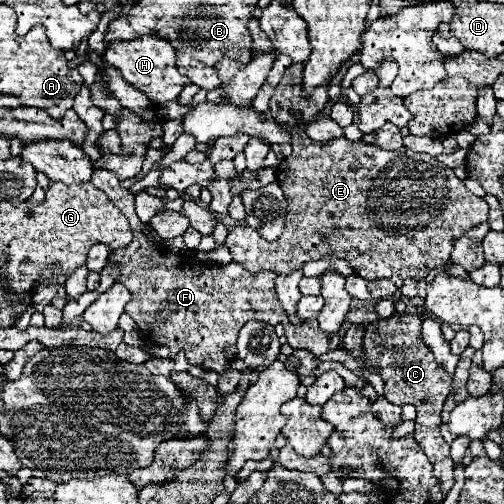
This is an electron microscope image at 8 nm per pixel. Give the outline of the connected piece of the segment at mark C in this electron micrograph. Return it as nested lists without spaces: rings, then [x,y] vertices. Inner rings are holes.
[[[394,314],[388,320],[374,320],[372,324],[368,324],[364,334],[364,350],[366,350],[366,360],[372,362],[372,366],[378,368],[378,374],[384,378],[386,384],[384,396],[388,398],[388,402],[398,406],[414,404],[418,408],[414,440],[430,458],[434,474],[438,478],[438,486],[446,496],[454,484],[452,476],[454,462],[450,458],[450,444],[440,436],[440,424],[442,424],[440,412],[450,394],[454,374],[448,374],[446,370],[436,366],[432,352],[424,346],[420,338],[420,318],[414,314],[404,314],[404,316]]]

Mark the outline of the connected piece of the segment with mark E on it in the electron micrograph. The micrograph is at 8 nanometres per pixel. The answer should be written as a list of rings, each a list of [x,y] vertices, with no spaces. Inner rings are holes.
[[[300,128],[292,130],[292,154],[282,160],[276,170],[278,184],[288,200],[286,224],[276,242],[260,238],[260,234],[248,226],[234,226],[228,232],[228,250],[232,260],[242,264],[248,272],[270,270],[274,274],[286,274],[298,270],[308,260],[334,254],[352,264],[354,272],[366,280],[388,278],[394,286],[402,286],[406,278],[422,280],[430,270],[444,266],[450,260],[452,246],[470,228],[488,219],[489,207],[482,198],[474,196],[454,170],[440,164],[434,156],[418,154],[410,148],[396,152],[368,146],[366,142],[348,142],[336,138],[326,144],[314,142]]]

